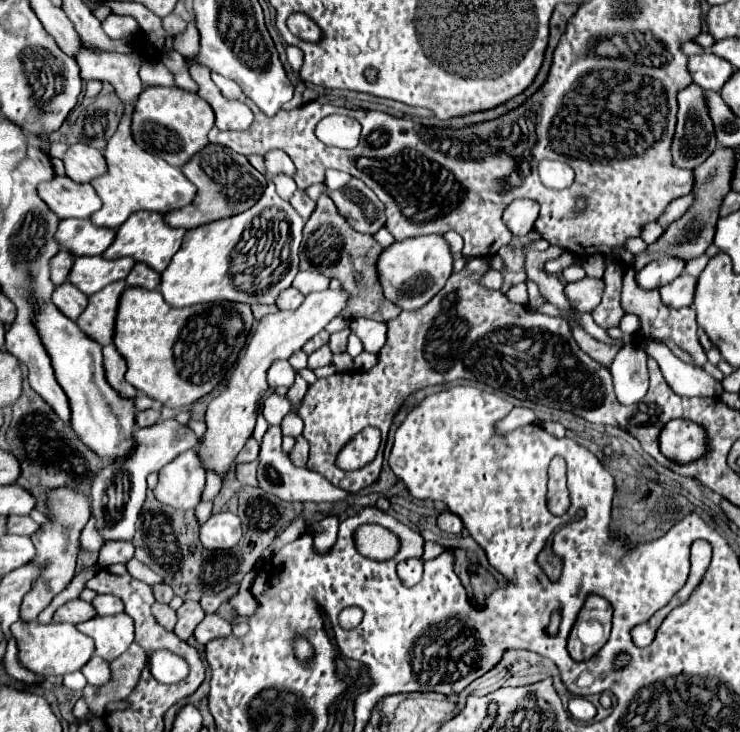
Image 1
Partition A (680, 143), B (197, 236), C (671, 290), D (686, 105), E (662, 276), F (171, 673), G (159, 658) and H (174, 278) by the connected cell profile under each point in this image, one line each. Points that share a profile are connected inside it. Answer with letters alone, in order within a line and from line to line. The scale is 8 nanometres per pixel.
A D
B H
C
E
F G

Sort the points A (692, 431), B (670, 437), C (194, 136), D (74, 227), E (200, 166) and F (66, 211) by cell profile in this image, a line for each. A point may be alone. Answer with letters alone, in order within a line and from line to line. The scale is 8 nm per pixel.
A B
C
D
E
F

